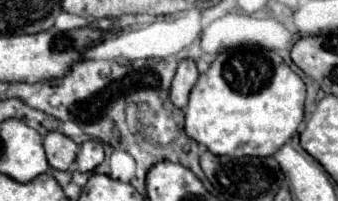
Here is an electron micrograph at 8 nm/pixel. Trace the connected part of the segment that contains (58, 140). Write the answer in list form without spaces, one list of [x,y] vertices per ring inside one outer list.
[[[49,131],[45,135],[45,153],[47,153],[47,161],[53,169],[61,169],[67,171],[71,169],[71,165],[75,163],[79,145],[69,139],[67,135],[59,133],[59,131]]]

